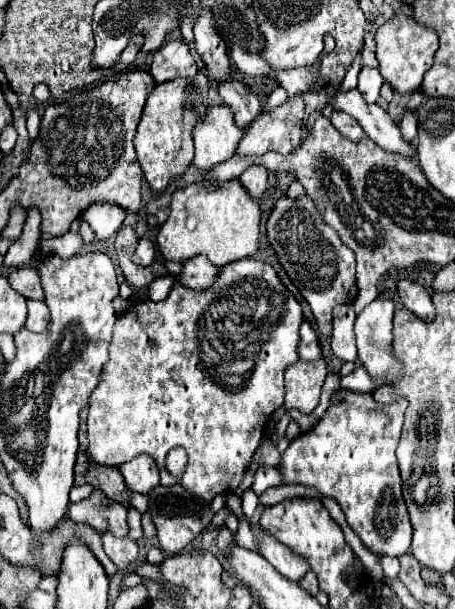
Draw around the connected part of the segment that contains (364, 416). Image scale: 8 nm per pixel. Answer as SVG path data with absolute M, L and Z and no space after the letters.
M338 390L314 430L308 430L290 442L282 454L282 468L276 470L264 466L256 472L252 490L262 494L266 488L280 484L312 486L340 504L346 522L370 552L386 556L402 556L410 552L412 524L394 456L406 406L406 400L376 404L372 394L360 396L358 392Z

